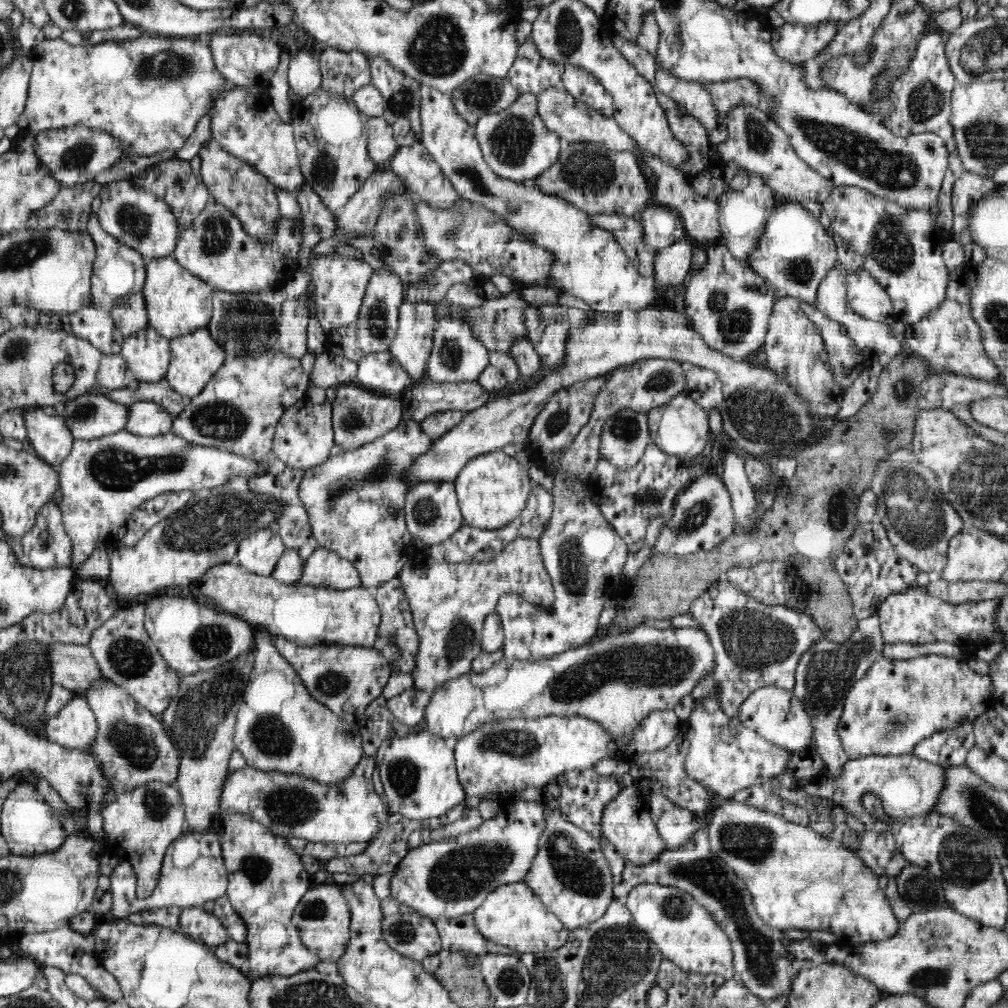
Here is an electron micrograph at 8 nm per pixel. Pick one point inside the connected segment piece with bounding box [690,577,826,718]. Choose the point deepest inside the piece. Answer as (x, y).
(754, 645)

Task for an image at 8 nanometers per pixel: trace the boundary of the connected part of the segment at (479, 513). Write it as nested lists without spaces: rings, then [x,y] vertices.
[[[503,450],[472,458],[455,480],[455,492],[463,520],[474,528],[496,530],[509,525],[526,509],[534,482],[528,475],[529,463],[508,456]]]

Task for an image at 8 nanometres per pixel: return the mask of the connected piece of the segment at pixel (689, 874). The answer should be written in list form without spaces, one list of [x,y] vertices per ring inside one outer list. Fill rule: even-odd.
[[[706,828],[698,829],[690,842],[679,850],[667,848],[658,861],[644,867],[636,867],[629,862],[610,842],[604,843],[600,839],[600,844],[613,875],[613,894],[616,898],[628,897],[628,892],[638,885],[662,885],[686,891],[698,905],[706,908],[731,940],[735,978],[762,1001],[767,1002],[778,996],[788,997],[793,976],[800,970],[825,962],[826,943],[816,939],[786,938],[781,931],[766,926],[756,913],[746,885],[724,860],[712,853]]]

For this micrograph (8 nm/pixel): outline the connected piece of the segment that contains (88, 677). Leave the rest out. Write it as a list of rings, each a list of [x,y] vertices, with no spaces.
[[[86,644],[50,647],[52,681],[82,695],[102,680],[102,671]]]

